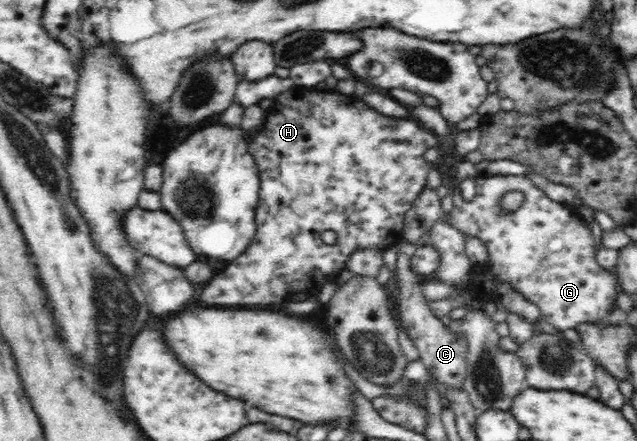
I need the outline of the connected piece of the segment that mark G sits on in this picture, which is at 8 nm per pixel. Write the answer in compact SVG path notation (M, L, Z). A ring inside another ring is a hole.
M479 174L476 176L475 180L475 191L476 196L474 196L473 200L470 202L464 201L460 194L460 190L458 188L452 190L452 196L455 208L446 216L448 220L450 220L450 225L456 227L456 229L462 231L464 235L468 237L476 237L479 238L482 243L485 244L485 247L488 251L488 262L483 265L475 265L470 274L469 280L466 282L467 290L469 293L475 297L475 299L481 303L486 303L491 300L496 300L498 297L496 286L498 284L502 284L502 282L507 282L514 290L517 290L528 302L532 302L535 304L541 312L541 318L548 322L548 324L552 324L554 329L557 329L559 332L565 330L575 330L577 326L580 324L598 324L598 322L605 322L605 318L612 311L614 303L616 302L616 298L618 296L619 282L617 281L617 276L615 271L611 271L608 269L604 269L598 265L598 262L595 258L595 250L594 250L594 238L592 232L588 226L588 224L582 219L574 216L568 208L565 208L564 204L560 204L558 202L554 202L554 200L548 198L546 194L540 188L536 187L534 182L530 181L524 175L484 175ZM510 190L517 190L522 193L523 202L520 204L518 210L507 212L503 210L501 206L502 198L510 192Z

